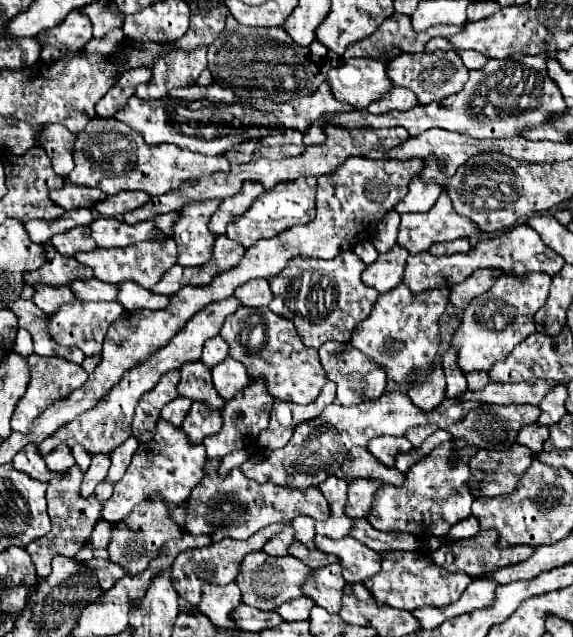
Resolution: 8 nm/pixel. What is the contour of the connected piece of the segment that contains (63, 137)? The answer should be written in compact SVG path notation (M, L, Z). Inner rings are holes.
M60 123L44 125L36 137L36 145L44 147L48 157L52 159L52 167L60 177L68 177L68 173L72 173L74 169L74 155L72 155L74 141L76 135L70 133Z

